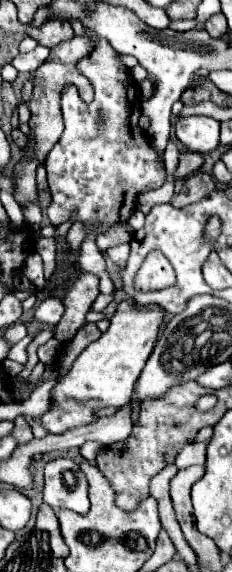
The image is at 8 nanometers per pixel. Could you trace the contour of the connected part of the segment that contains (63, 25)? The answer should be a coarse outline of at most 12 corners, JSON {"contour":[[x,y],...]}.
{"contour":[[48,18],[40,28],[16,26],[38,44],[56,46],[74,36],[70,22]]}

